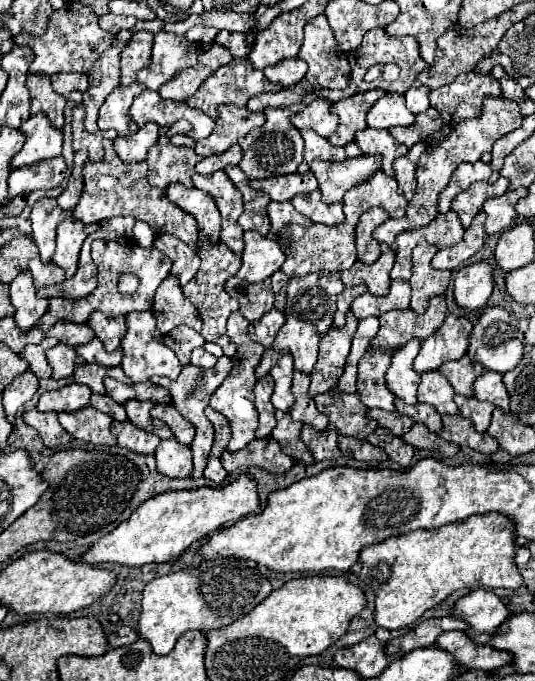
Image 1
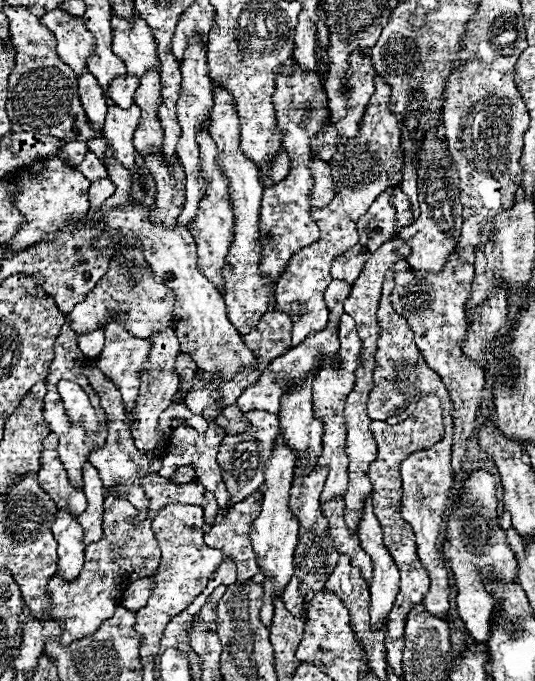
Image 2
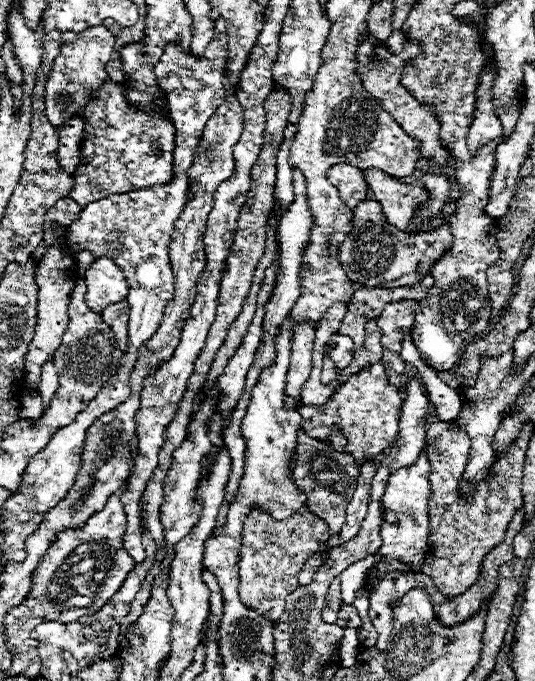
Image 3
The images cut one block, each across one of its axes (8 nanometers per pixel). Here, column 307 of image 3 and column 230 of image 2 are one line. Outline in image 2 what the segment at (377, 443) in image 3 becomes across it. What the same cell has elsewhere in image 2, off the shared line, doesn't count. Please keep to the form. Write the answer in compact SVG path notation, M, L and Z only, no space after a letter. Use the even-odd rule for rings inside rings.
M232 404L232 406L226 406L222 410L222 414L216 418L216 424L220 424L226 434L240 434L246 430L246 422L244 422L244 412L238 408L238 404Z

